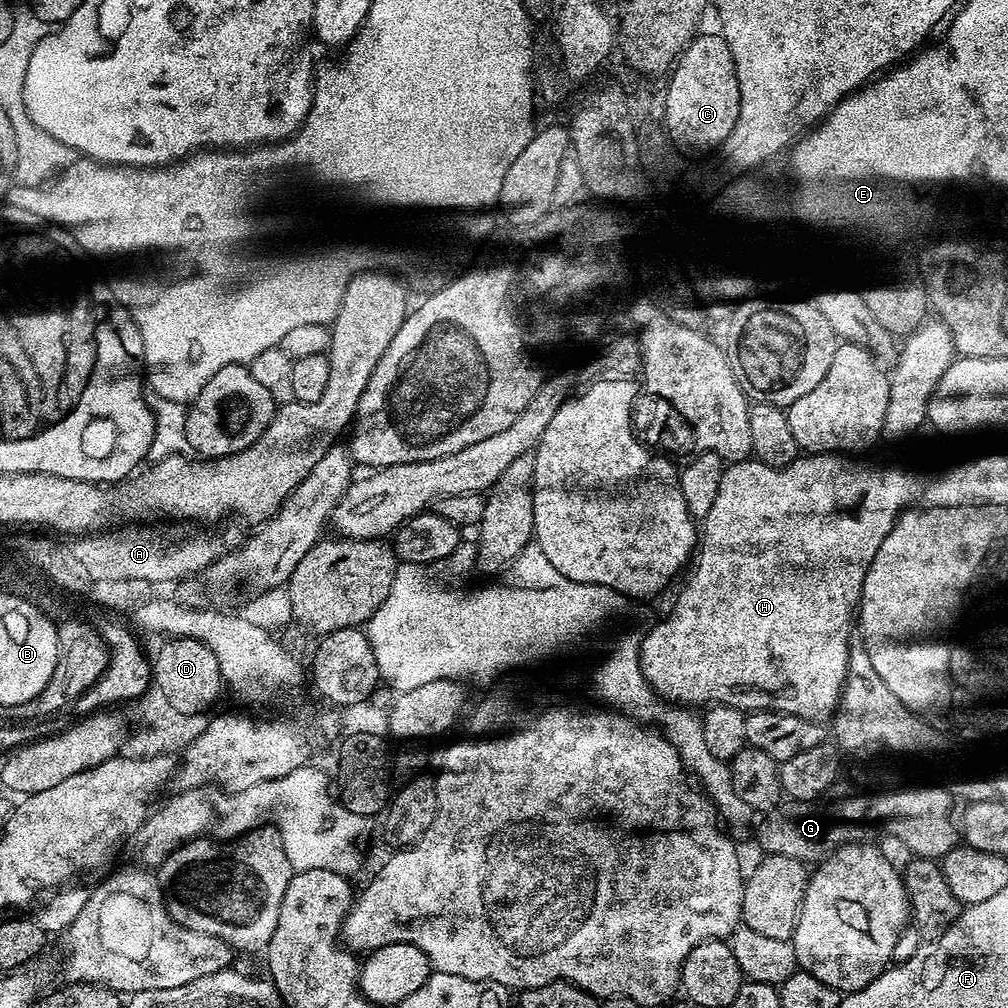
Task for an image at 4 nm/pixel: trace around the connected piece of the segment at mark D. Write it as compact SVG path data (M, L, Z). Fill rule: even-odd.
M169 639L157 650L151 661L154 682L166 694L167 701L181 714L207 713L211 704L222 692L222 681L218 670L218 658L210 654L206 646L197 640Z

